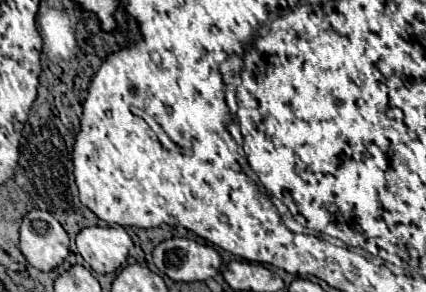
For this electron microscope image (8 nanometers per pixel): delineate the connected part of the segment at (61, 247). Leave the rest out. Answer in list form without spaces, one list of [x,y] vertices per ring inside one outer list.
[[[30,211],[20,227],[20,251],[28,263],[40,271],[52,271],[68,257],[68,235],[48,213]]]

